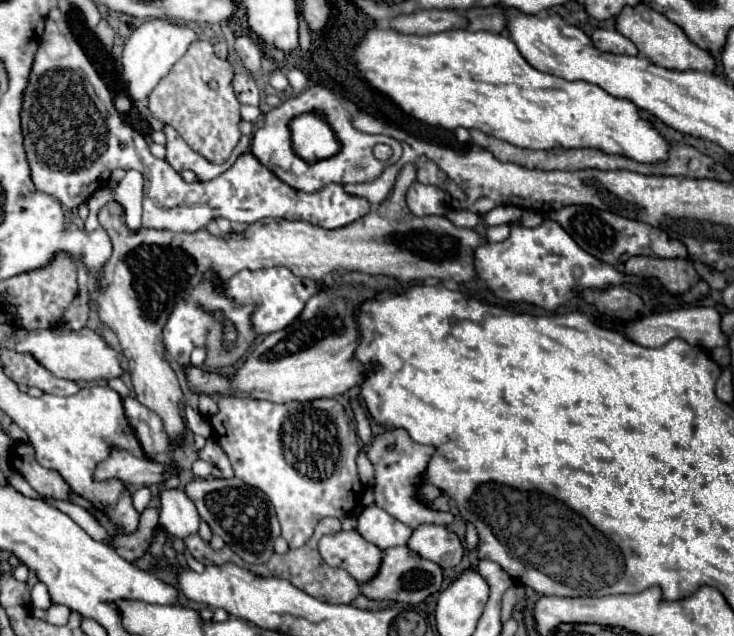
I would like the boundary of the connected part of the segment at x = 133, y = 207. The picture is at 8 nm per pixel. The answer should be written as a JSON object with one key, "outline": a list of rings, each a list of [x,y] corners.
{"outline":[[[129,169],[125,177],[113,187],[113,199],[123,205],[127,215],[127,227],[131,231],[141,229],[141,213],[143,213],[143,175],[135,169]]]}

